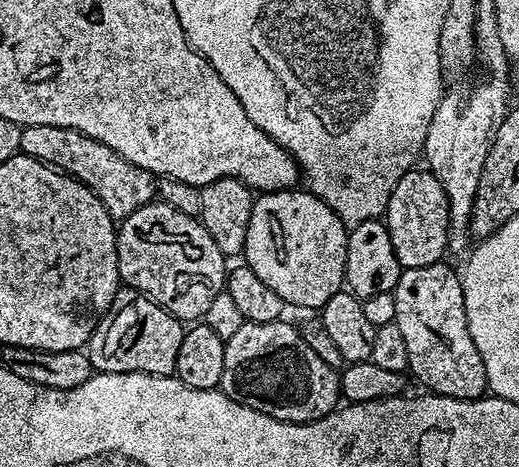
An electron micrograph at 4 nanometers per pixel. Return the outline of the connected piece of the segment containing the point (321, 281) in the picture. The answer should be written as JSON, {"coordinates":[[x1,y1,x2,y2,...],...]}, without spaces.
{"coordinates":[[300,187,277,189,253,200,242,257,289,306,319,311,345,284,348,235,340,216,320,197]]}

